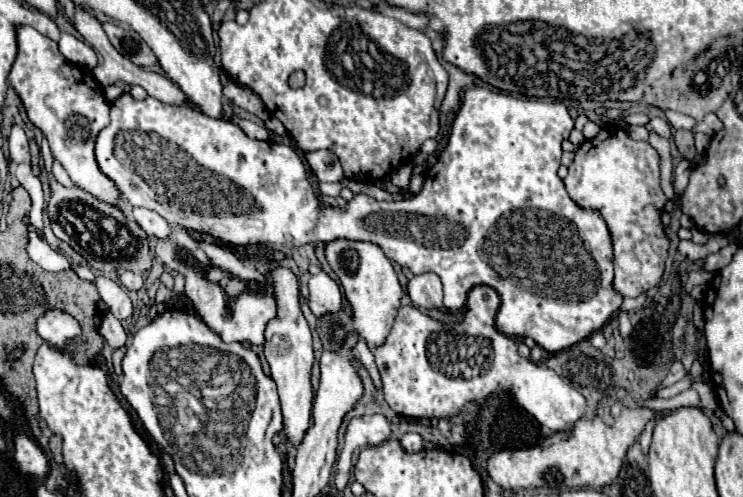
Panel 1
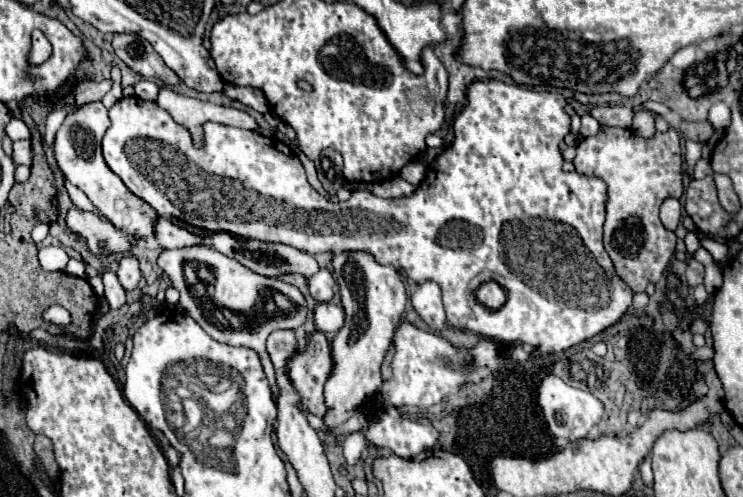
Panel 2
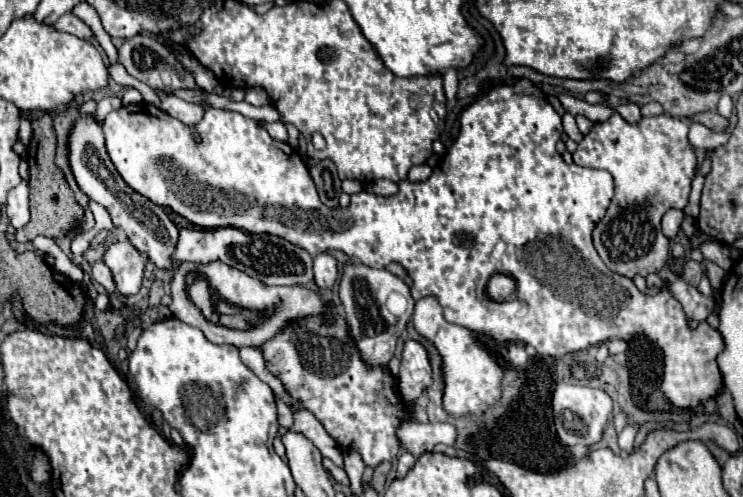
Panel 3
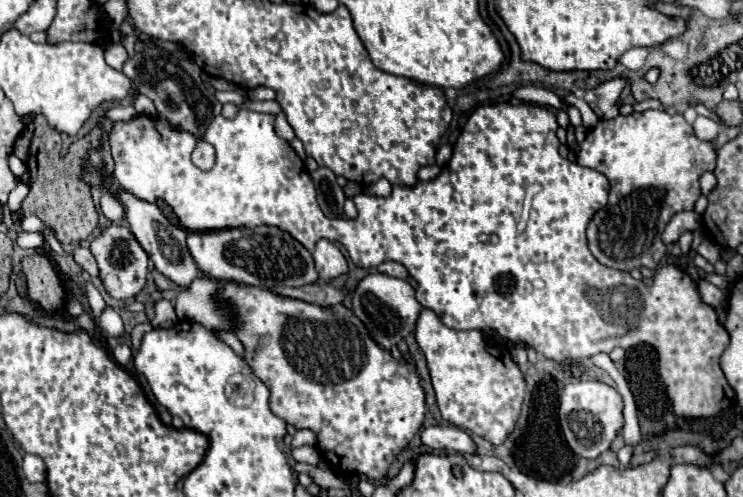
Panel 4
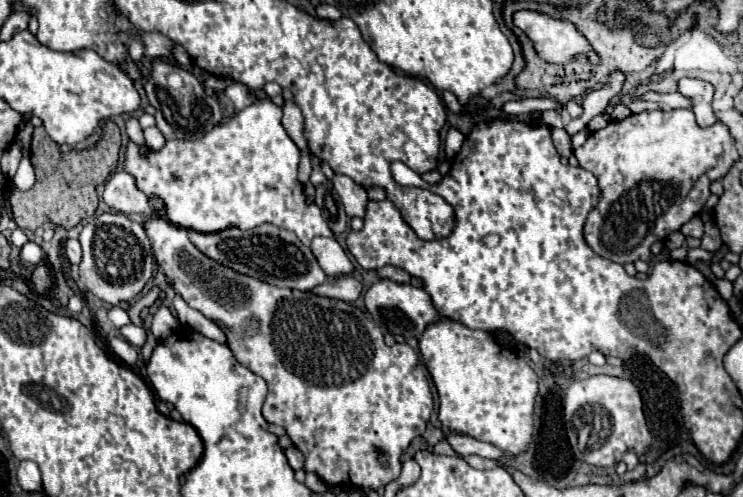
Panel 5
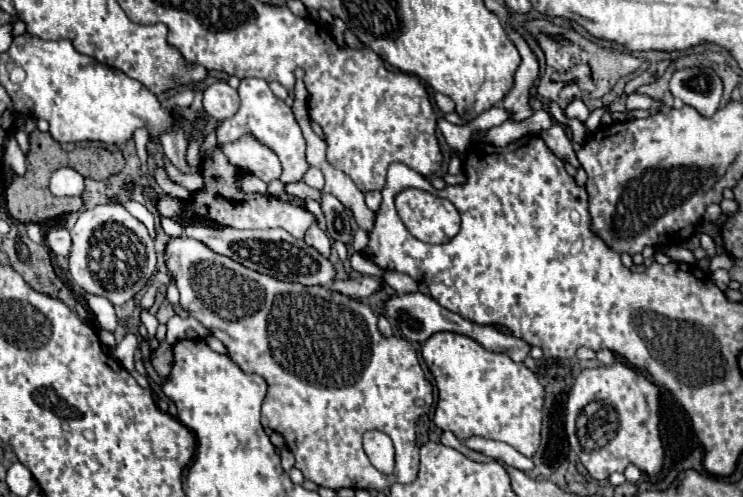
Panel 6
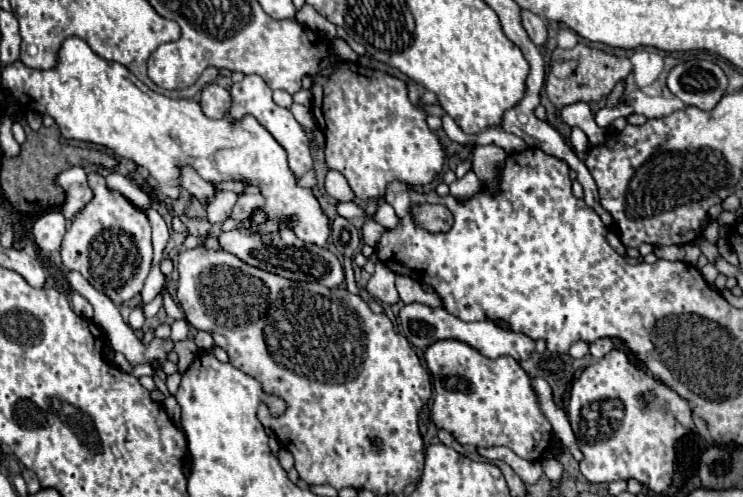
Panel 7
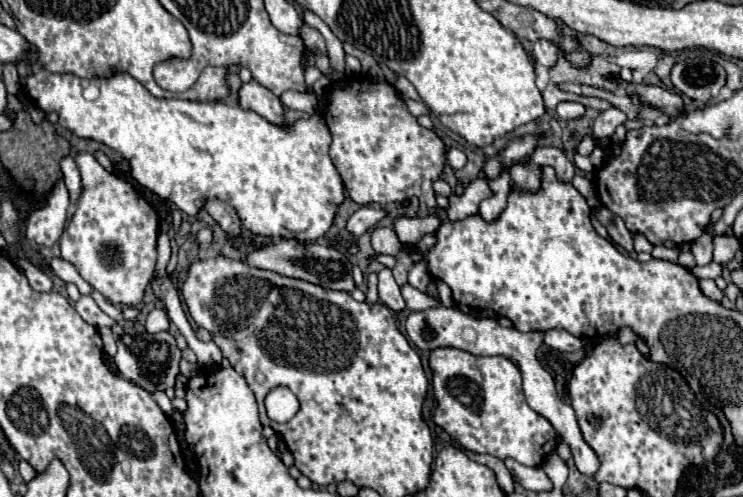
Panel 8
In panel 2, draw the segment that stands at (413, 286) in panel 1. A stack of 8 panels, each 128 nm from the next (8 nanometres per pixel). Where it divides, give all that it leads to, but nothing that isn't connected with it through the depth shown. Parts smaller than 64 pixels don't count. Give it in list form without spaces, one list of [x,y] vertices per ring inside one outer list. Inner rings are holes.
[[[424,282],[416,288],[412,294],[412,306],[414,310],[422,316],[422,320],[432,328],[432,330],[442,330],[446,328],[446,314],[442,306],[442,292],[436,282]]]

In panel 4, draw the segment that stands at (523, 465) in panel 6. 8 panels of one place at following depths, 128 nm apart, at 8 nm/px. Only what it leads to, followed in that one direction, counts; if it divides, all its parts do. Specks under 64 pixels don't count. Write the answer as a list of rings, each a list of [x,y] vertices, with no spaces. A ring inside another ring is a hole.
[[[428,426],[420,430],[422,444],[428,448],[440,448],[440,450],[454,450],[454,452],[474,452],[476,446],[466,430],[458,426]]]

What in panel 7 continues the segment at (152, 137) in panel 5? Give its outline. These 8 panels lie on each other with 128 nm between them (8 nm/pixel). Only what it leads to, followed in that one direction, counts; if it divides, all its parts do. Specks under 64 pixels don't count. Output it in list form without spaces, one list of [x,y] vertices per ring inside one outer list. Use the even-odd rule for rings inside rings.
[[[234,180],[234,182],[214,182],[212,186],[214,186],[216,192],[220,192],[220,190],[230,190],[230,192],[236,192],[236,194],[242,194],[242,192],[248,188],[248,184],[242,182],[242,180]]]

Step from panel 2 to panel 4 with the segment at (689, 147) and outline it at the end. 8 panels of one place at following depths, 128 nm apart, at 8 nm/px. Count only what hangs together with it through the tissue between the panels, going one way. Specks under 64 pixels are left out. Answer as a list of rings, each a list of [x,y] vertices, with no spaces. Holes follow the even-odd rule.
[[[698,116],[696,122],[692,124],[694,128],[694,134],[700,138],[700,140],[706,140],[706,142],[712,142],[716,136],[718,136],[718,130],[720,130],[720,124],[714,122],[712,118],[706,118],[706,116]]]

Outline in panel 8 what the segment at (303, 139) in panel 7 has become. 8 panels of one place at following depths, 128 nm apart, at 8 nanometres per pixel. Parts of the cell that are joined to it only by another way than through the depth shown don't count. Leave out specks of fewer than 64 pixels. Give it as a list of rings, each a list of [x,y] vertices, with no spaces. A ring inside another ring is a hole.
[[[254,78],[248,84],[240,86],[238,104],[244,110],[252,110],[252,112],[260,114],[264,120],[268,120],[268,122],[272,122],[276,126],[284,126],[286,124],[284,106],[280,104],[278,96],[274,96],[268,88],[258,84]]]

